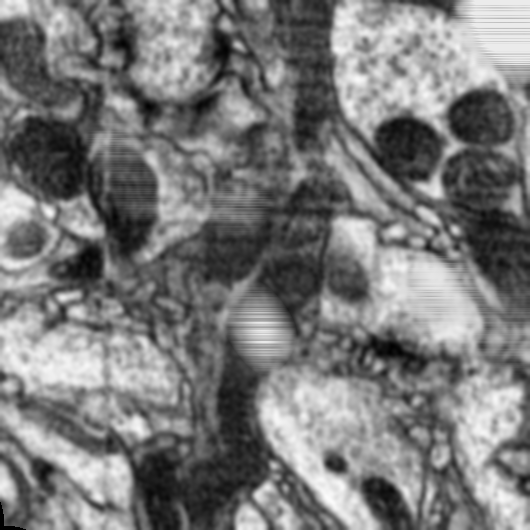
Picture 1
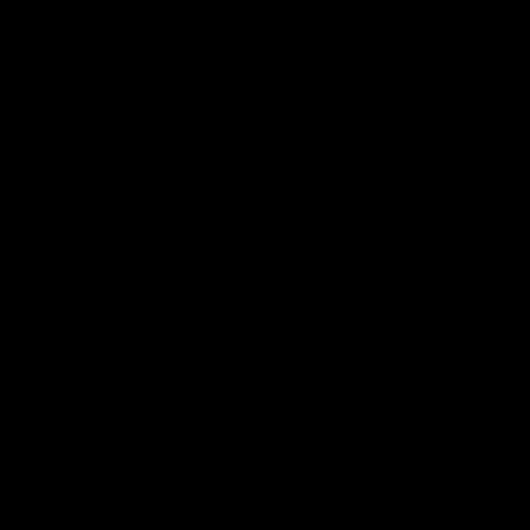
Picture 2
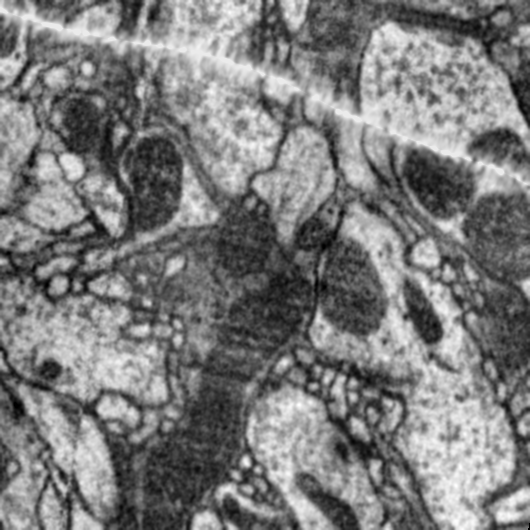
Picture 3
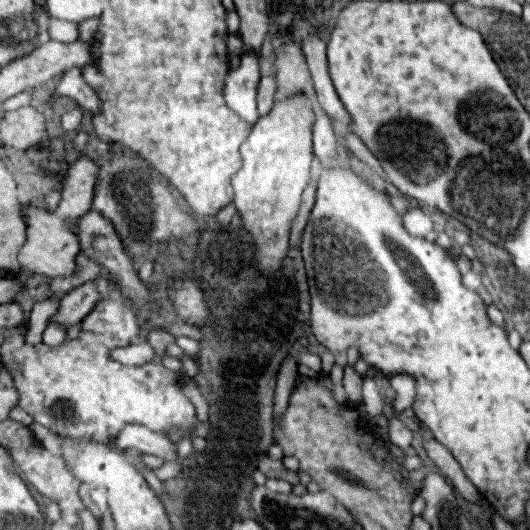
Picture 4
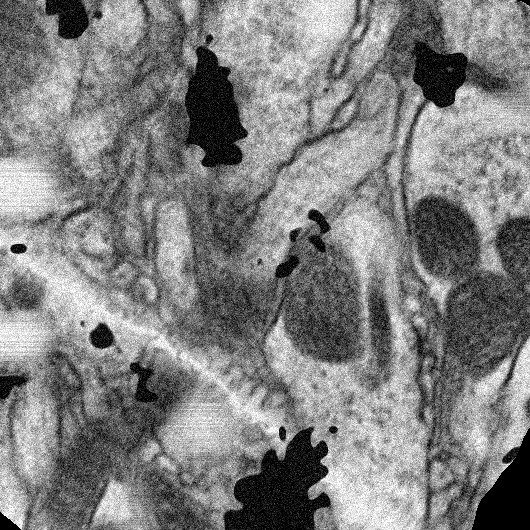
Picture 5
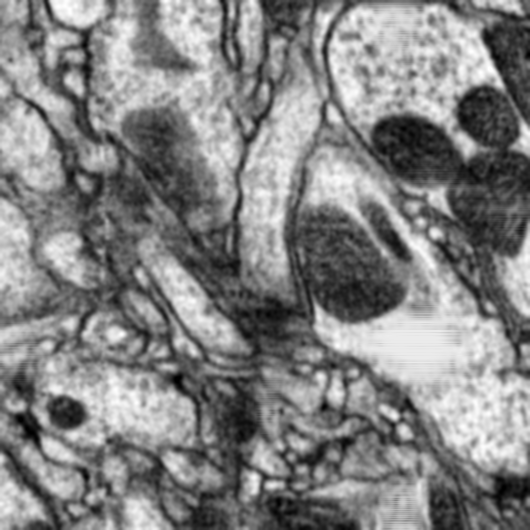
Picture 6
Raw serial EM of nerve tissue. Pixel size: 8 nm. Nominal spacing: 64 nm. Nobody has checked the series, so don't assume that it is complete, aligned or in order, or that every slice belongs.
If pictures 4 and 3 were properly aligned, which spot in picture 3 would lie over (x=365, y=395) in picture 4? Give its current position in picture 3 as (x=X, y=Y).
(x=347, y=414)

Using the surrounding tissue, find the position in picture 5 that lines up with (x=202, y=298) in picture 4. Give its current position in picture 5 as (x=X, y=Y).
(x=186, y=255)

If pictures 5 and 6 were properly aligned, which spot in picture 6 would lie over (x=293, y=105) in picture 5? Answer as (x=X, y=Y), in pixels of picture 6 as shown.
(x=215, y=115)

